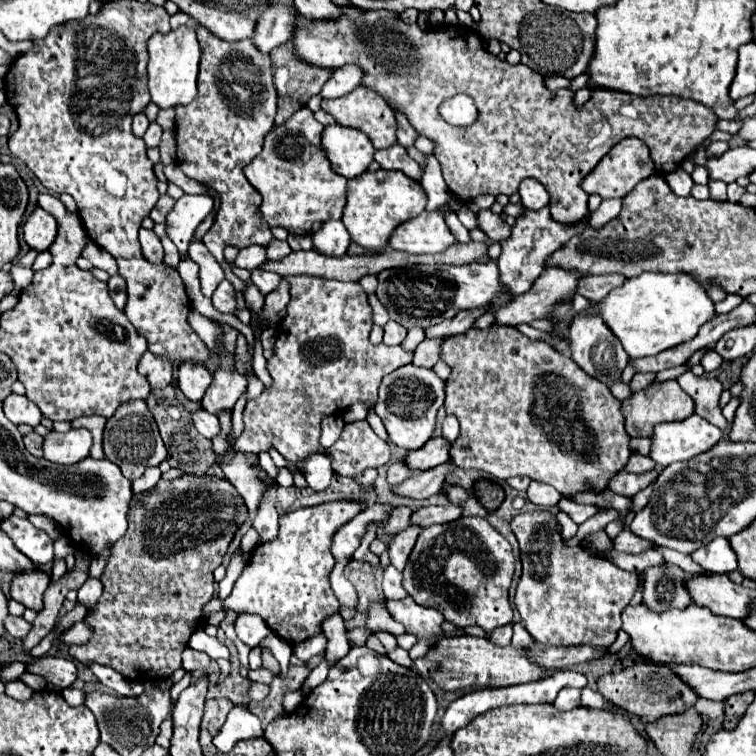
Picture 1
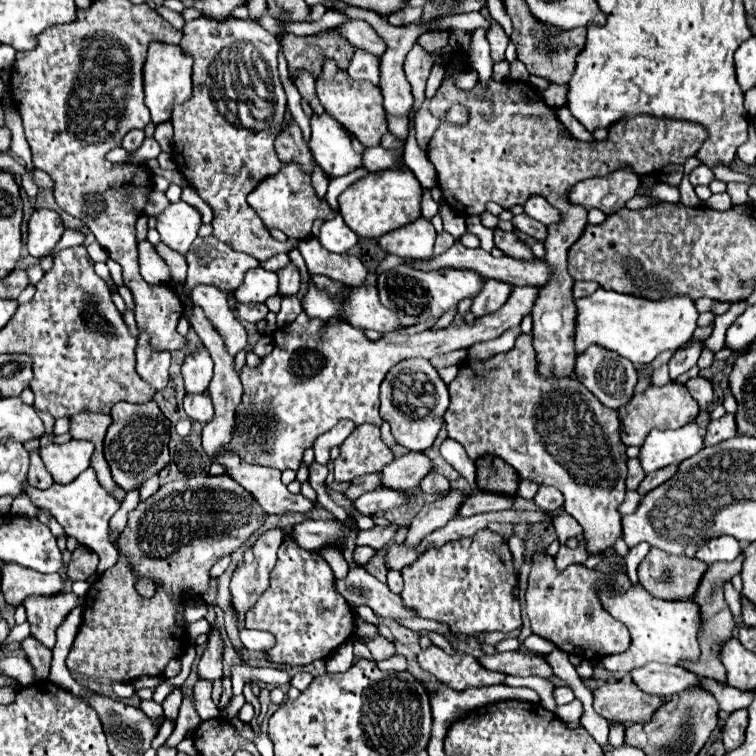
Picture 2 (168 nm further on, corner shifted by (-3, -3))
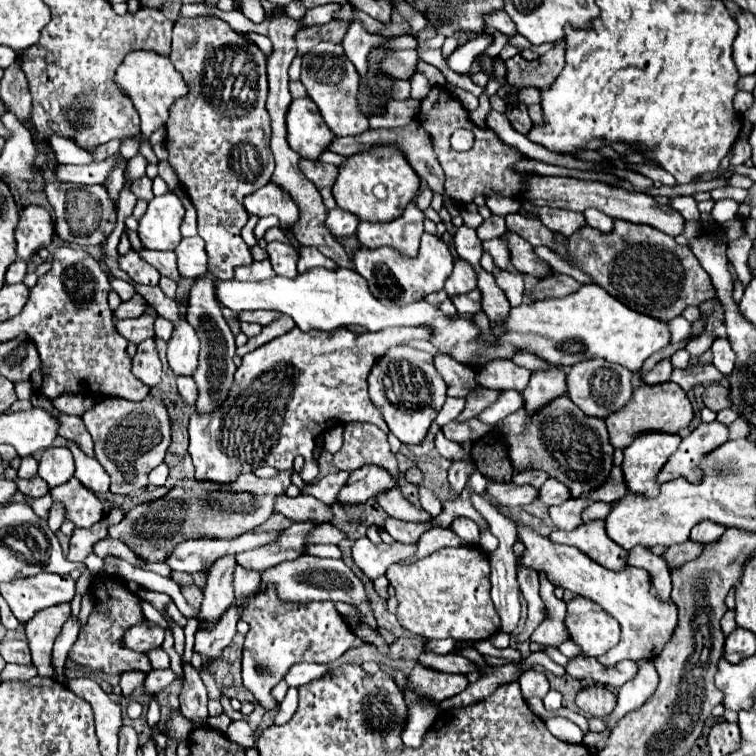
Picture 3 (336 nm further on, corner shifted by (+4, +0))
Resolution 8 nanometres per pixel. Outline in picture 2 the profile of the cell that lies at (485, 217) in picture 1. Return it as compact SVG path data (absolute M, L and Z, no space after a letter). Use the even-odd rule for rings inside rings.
M495 228L495 246L507 256L517 256L517 260L535 260L531 248L519 240L515 232L503 232Z

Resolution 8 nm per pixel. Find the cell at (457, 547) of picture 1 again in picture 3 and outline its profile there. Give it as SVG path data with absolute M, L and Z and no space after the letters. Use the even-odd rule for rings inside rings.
M460 545L460 547L442 547L430 553L424 559L418 559L410 565L390 565L386 571L390 585L396 591L396 617L404 629L410 633L422 635L426 639L446 639L452 637L456 641L480 641L490 639L500 629L500 615L490 599L490 559L480 545Z

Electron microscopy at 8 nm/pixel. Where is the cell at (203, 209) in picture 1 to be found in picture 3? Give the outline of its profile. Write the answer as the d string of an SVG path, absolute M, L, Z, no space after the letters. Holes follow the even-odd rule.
M174 193L154 197L148 203L146 215L138 221L138 235L146 249L168 251L176 249L182 239L180 225L184 221L184 205Z

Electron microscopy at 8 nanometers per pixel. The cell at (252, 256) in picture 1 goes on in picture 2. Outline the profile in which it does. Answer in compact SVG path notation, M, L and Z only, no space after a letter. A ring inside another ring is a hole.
M213 236L207 240L207 246L203 240L203 246L193 246L185 254L188 264L185 290L191 290L197 284L217 286L225 292L237 290L245 272L249 268L257 268L259 262L249 254L229 248Z

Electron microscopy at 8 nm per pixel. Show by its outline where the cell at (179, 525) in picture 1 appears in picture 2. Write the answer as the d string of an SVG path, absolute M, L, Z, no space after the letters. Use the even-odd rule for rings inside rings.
M223 474L223 476L193 476L193 478L183 478L183 480L177 480L177 482L169 482L169 484L165 484L163 488L159 488L151 498L139 502L139 506L137 506L133 512L129 512L127 528L125 528L125 530L121 532L121 536L119 536L119 562L117 562L113 568L105 570L105 572L97 578L97 582L93 582L91 588L89 588L89 594L87 594L87 598L85 598L85 608L83 608L83 624L81 624L79 634L77 634L73 646L71 646L69 656L67 656L67 662L65 662L67 668L69 668L71 672L79 672L79 674L85 674L85 676L109 678L109 680L119 680L119 682L131 682L131 680L135 680L135 678L139 678L139 676L159 676L159 674L163 674L163 668L167 666L167 662L169 662L171 658L179 658L179 656L185 652L187 644L189 644L189 634L187 634L183 628L177 628L177 624L175 624L175 600L183 600L185 588L187 588L187 586L193 588L195 594L203 594L203 592L207 590L207 584L209 584L209 578L211 578L211 576L209 576L209 568L211 568L221 556L233 554L253 532L257 532L257 530L263 526L265 518L267 518L267 514L265 514L263 508L257 504L257 500L253 500L253 496L251 496L245 488L241 488L231 476L225 476L225 474ZM137 576L157 578L157 580L161 582L161 586L157 586L157 594L155 594L153 598L147 600L147 598L143 598L143 596L139 596L139 594L135 592L135 578L137 578Z

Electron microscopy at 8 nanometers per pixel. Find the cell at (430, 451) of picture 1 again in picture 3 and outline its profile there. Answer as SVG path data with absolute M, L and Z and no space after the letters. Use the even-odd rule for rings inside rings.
M364 465L362 469L350 473L350 481L346 483L346 489L338 493L338 503L342 505L364 503L394 487L398 487L398 479L390 475L390 471L378 465Z

